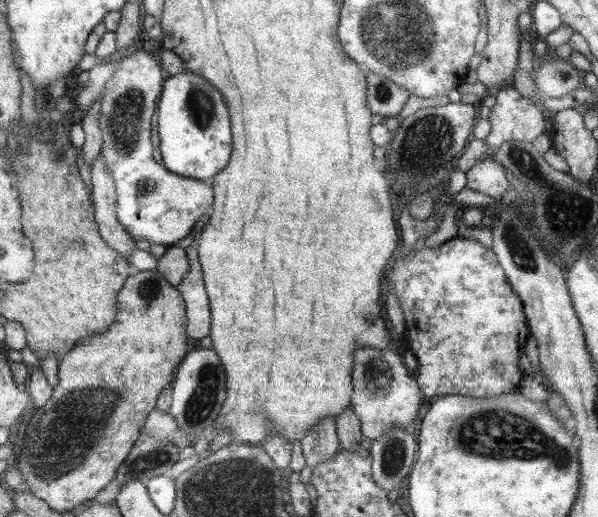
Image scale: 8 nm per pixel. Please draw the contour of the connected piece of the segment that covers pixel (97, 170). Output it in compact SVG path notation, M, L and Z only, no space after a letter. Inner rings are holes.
M102 153L93 161L91 169L92 198L101 234L112 247L128 257L136 249L136 242L130 238L130 233L118 217L116 178Z

